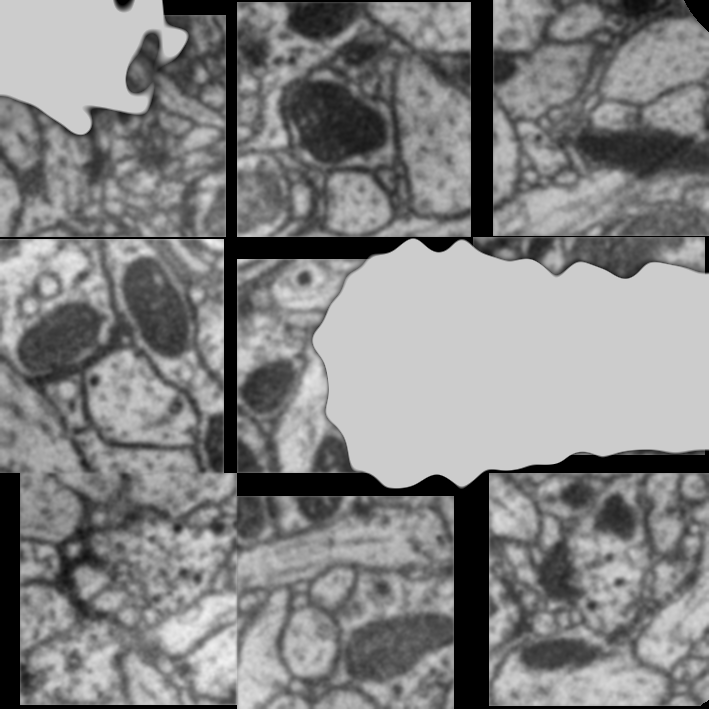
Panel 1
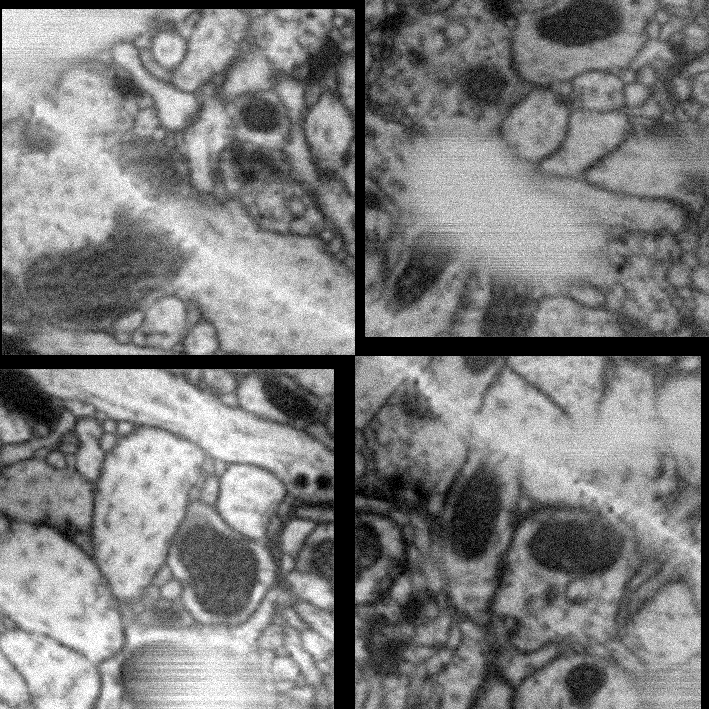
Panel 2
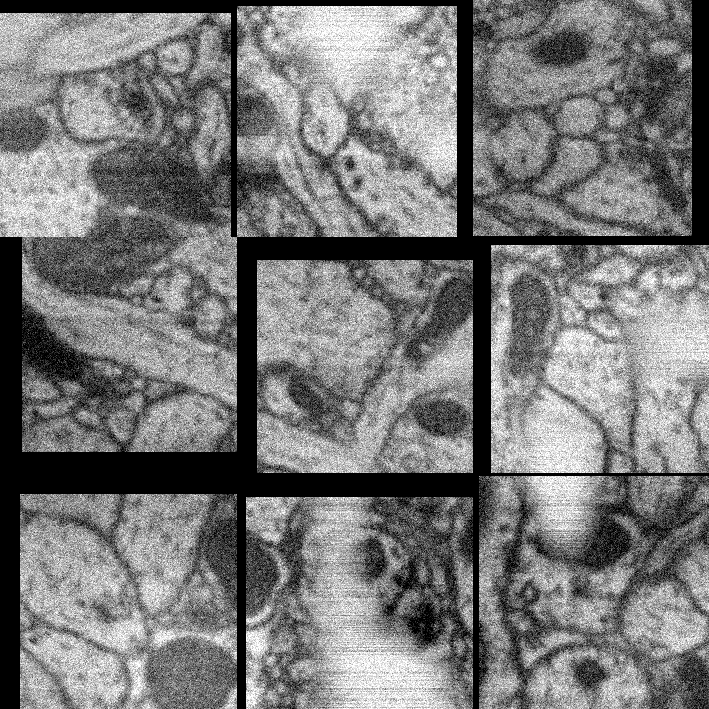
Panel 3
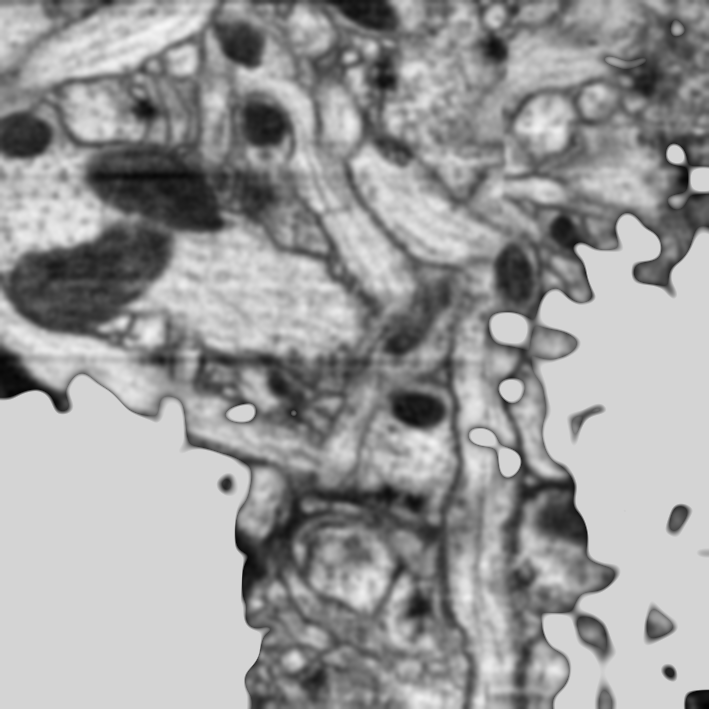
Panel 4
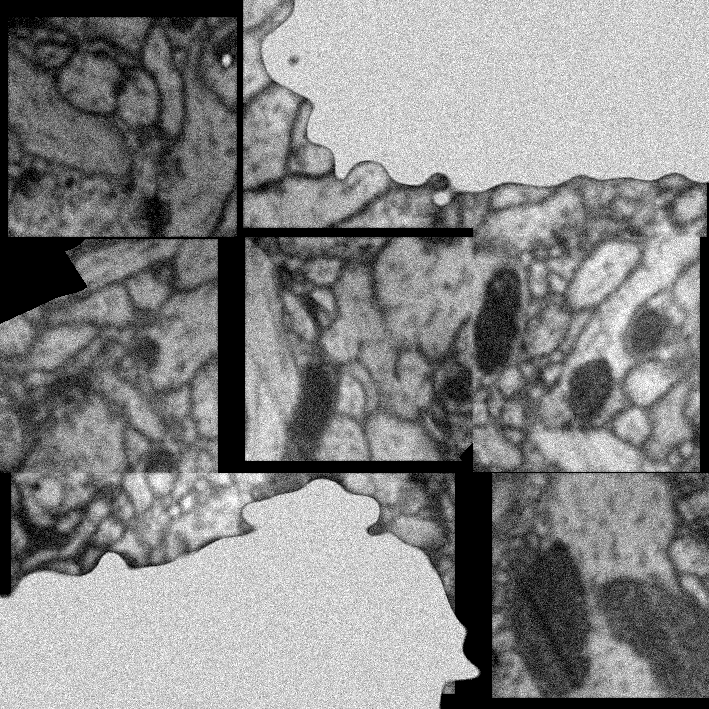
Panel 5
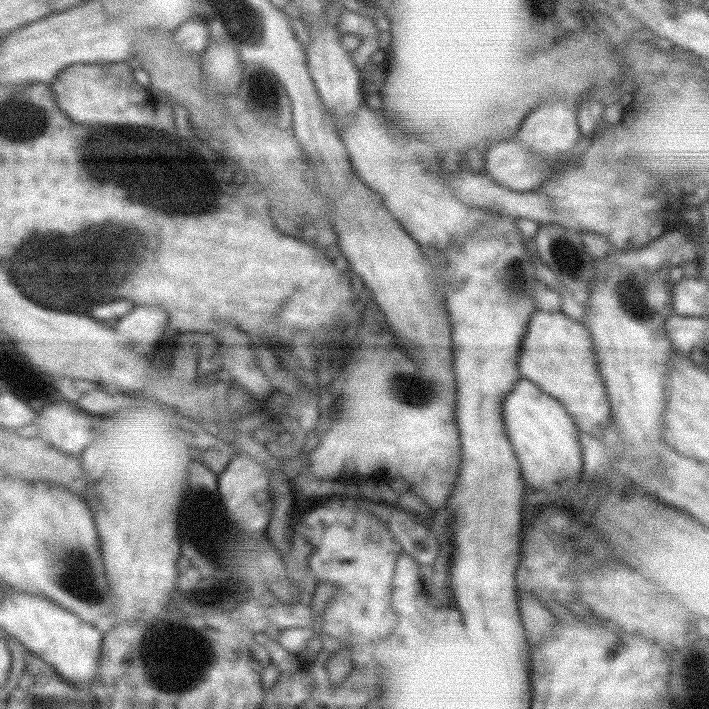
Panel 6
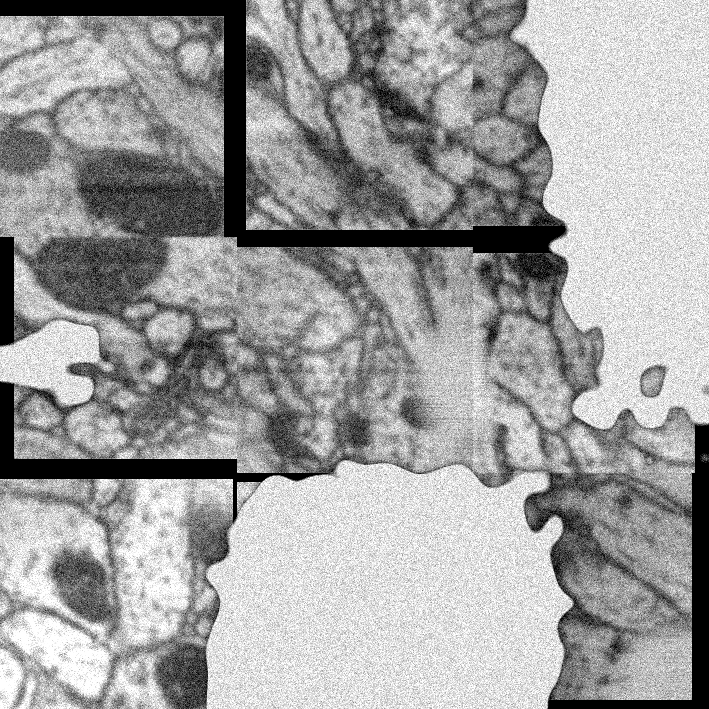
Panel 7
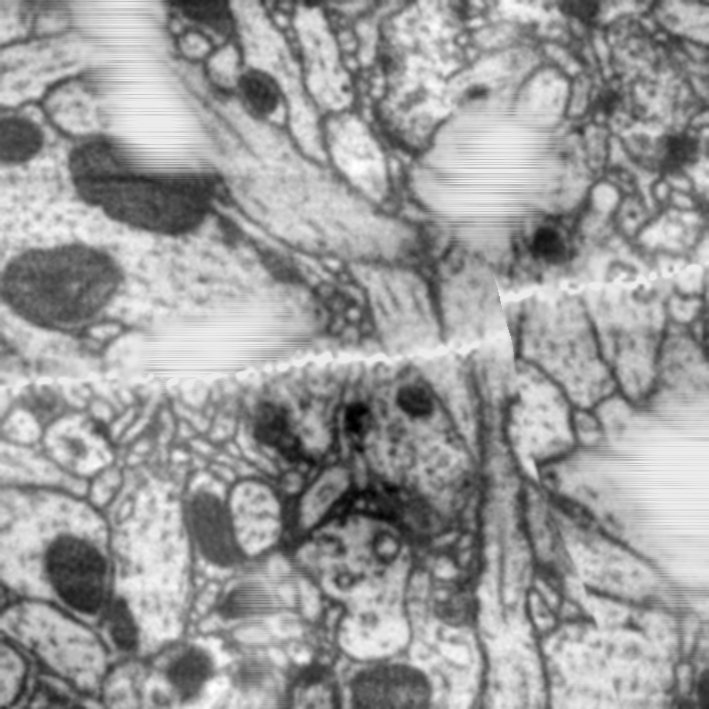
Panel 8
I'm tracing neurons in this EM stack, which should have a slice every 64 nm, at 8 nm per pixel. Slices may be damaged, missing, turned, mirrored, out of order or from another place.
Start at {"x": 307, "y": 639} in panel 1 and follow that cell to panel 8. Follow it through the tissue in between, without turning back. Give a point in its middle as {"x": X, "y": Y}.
{"x": 542, "y": 102}

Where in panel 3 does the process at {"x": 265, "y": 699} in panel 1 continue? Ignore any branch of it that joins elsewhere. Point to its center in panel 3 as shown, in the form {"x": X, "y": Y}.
{"x": 576, "y": 158}

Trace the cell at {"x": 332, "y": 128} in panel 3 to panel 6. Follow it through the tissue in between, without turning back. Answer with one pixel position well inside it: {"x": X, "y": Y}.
{"x": 338, "y": 81}

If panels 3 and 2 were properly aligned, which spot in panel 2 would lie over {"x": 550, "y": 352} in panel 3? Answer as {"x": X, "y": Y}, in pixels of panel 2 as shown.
{"x": 531, "y": 319}

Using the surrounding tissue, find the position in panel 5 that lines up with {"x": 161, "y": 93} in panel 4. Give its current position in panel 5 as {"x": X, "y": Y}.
{"x": 676, "y": 431}

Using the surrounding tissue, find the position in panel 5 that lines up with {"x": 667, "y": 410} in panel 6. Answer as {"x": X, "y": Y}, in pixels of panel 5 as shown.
{"x": 249, "y": 30}

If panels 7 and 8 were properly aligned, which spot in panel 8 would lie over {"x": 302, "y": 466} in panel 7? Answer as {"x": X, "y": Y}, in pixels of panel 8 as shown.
{"x": 298, "y": 457}

